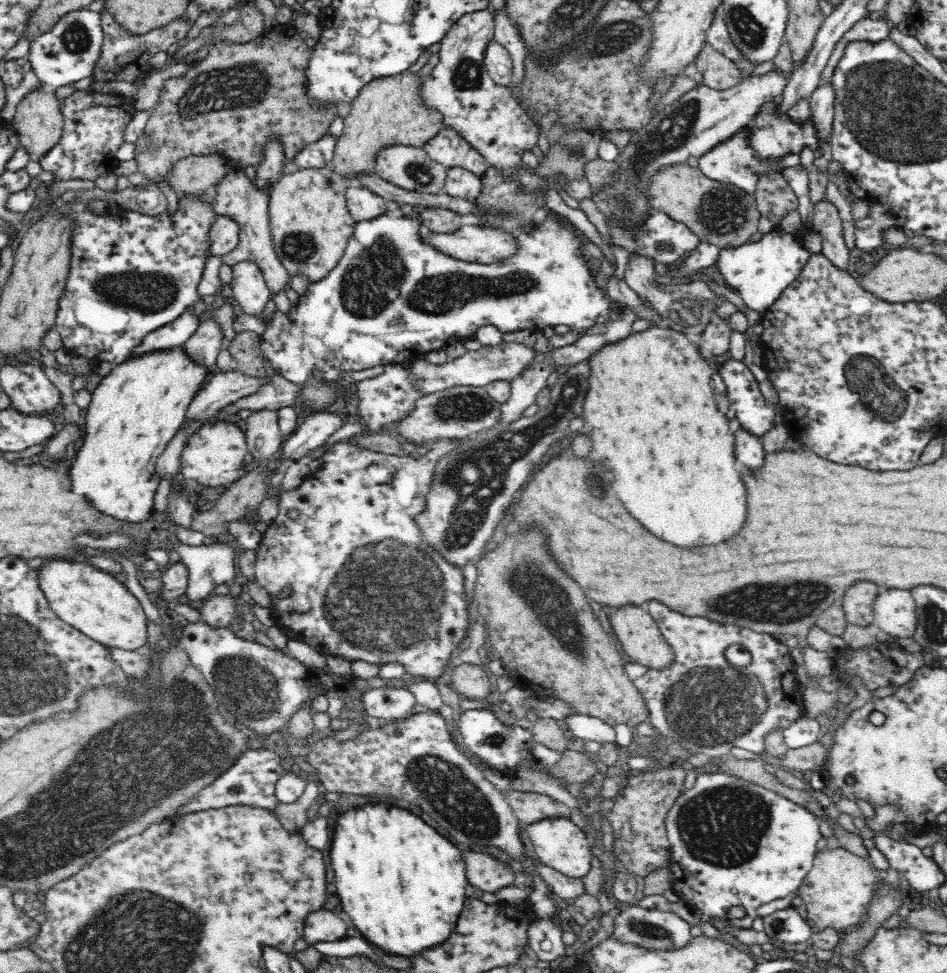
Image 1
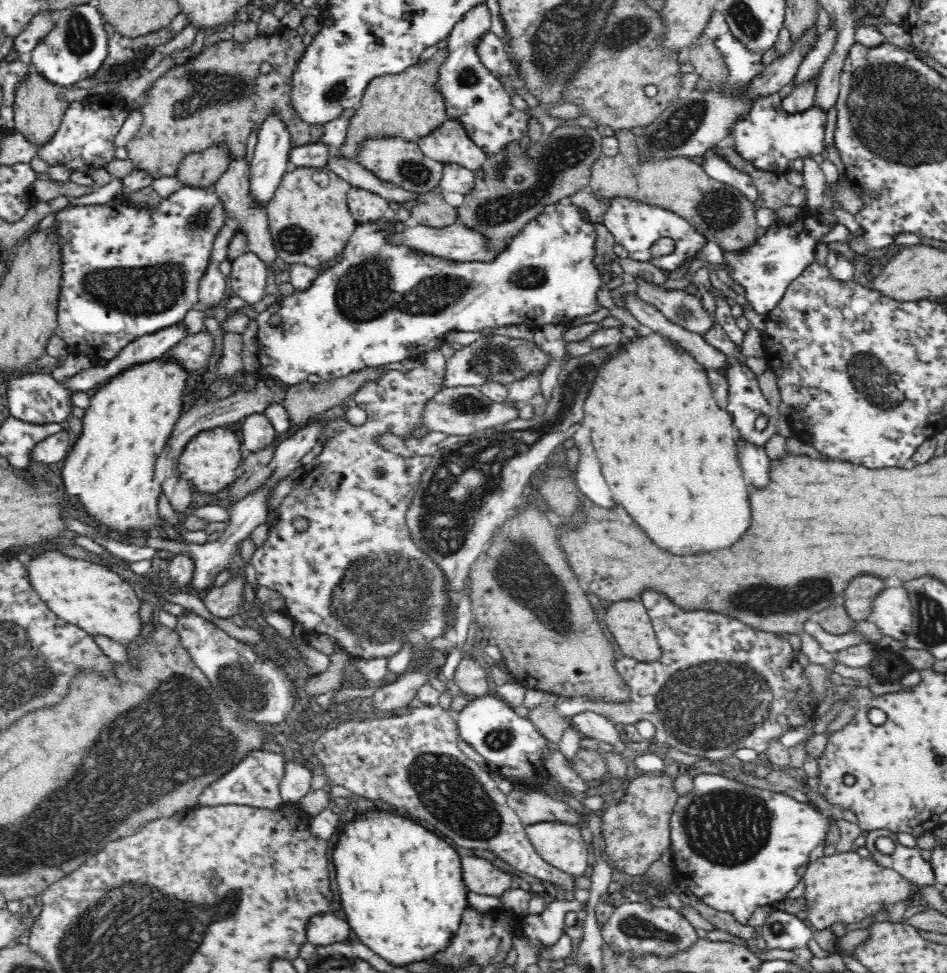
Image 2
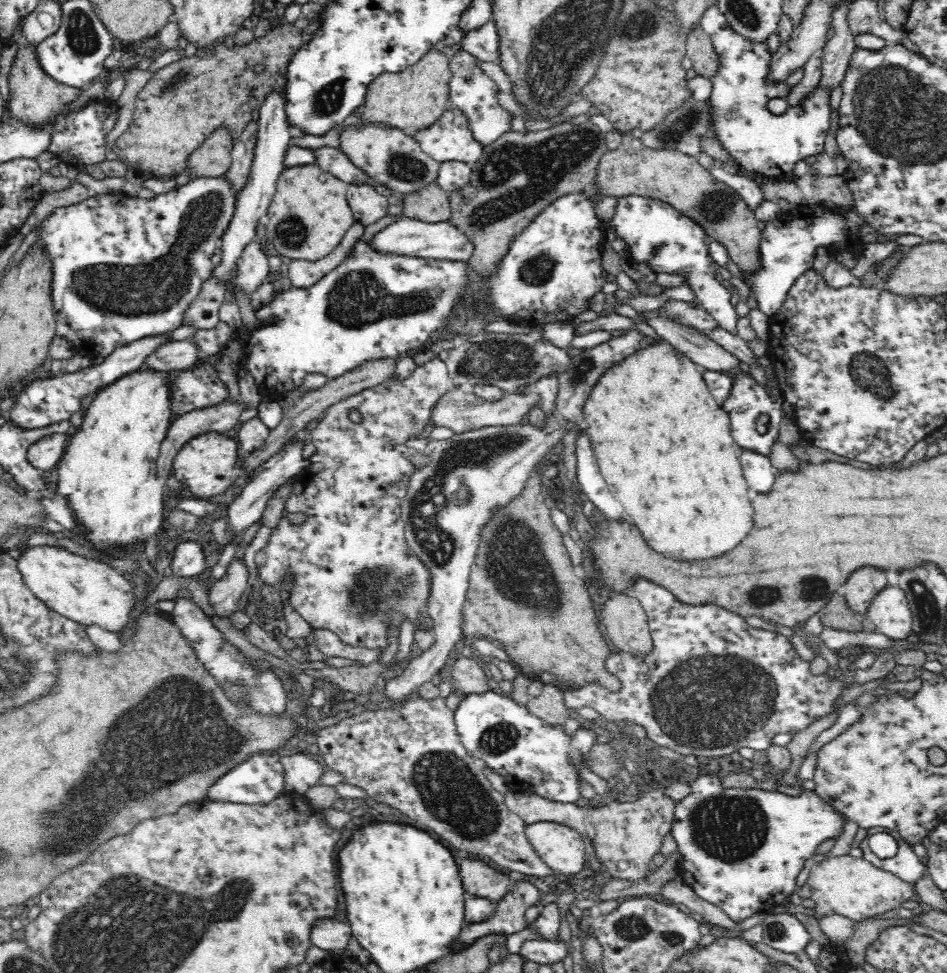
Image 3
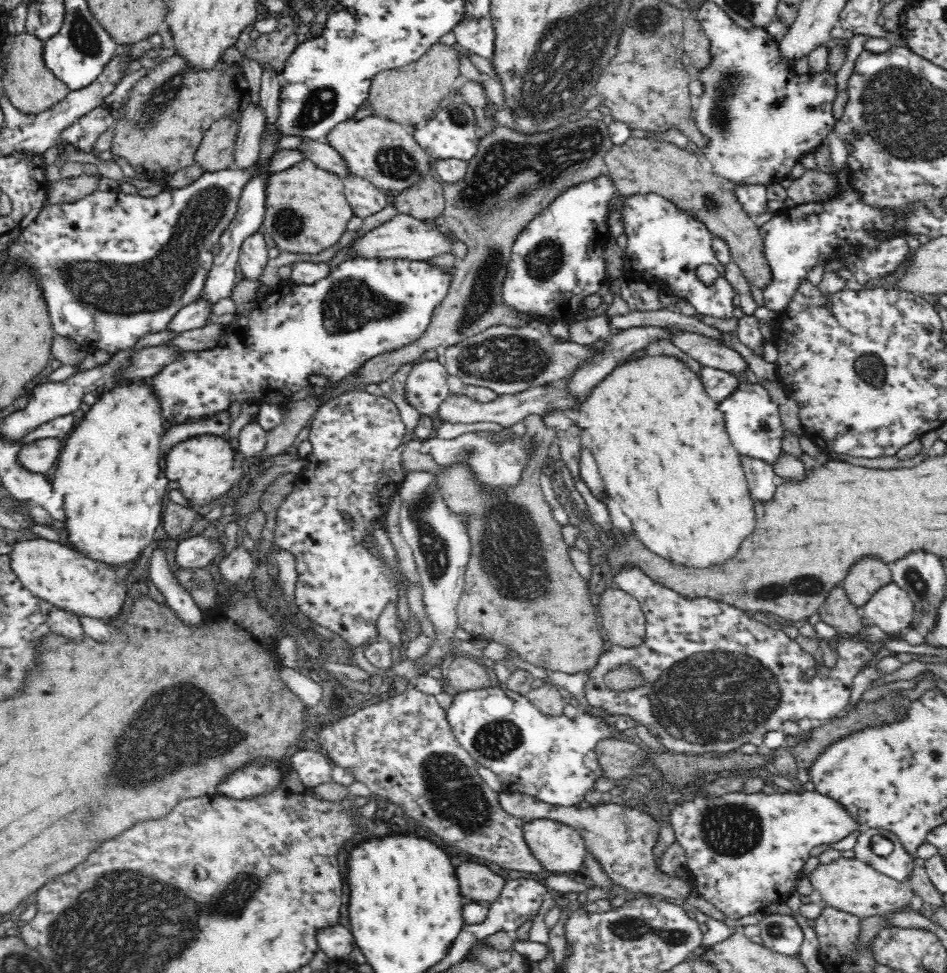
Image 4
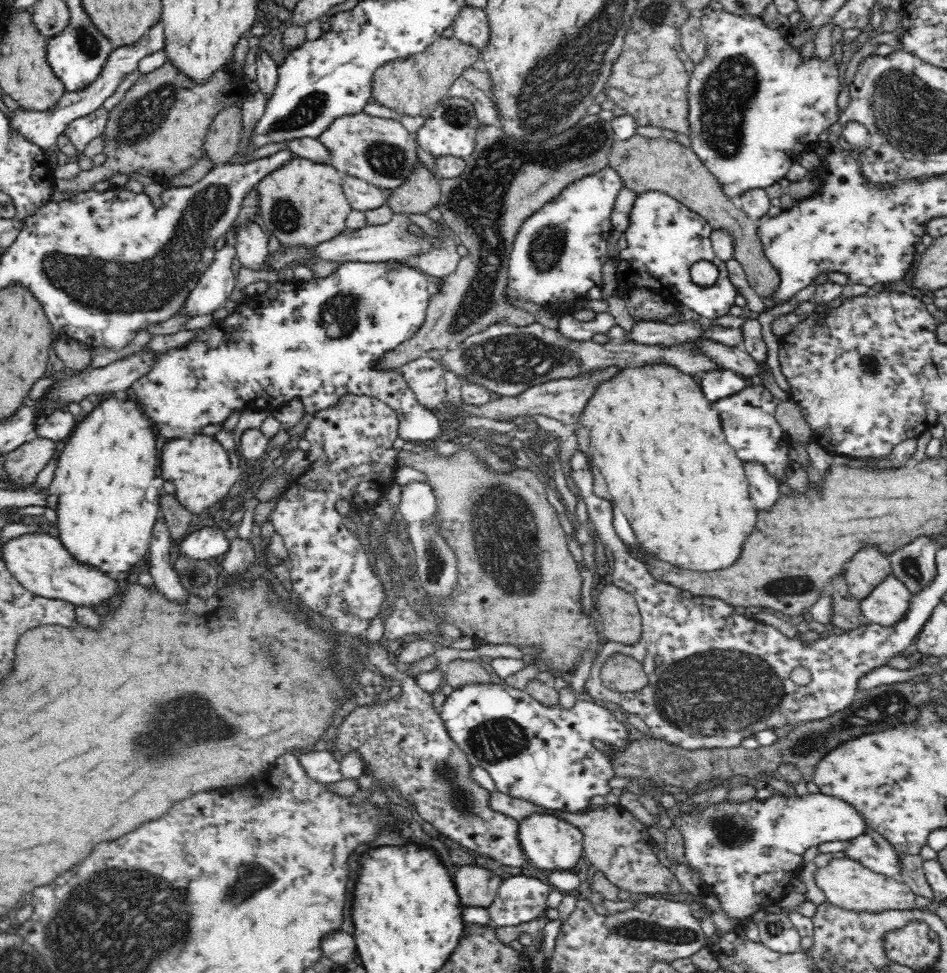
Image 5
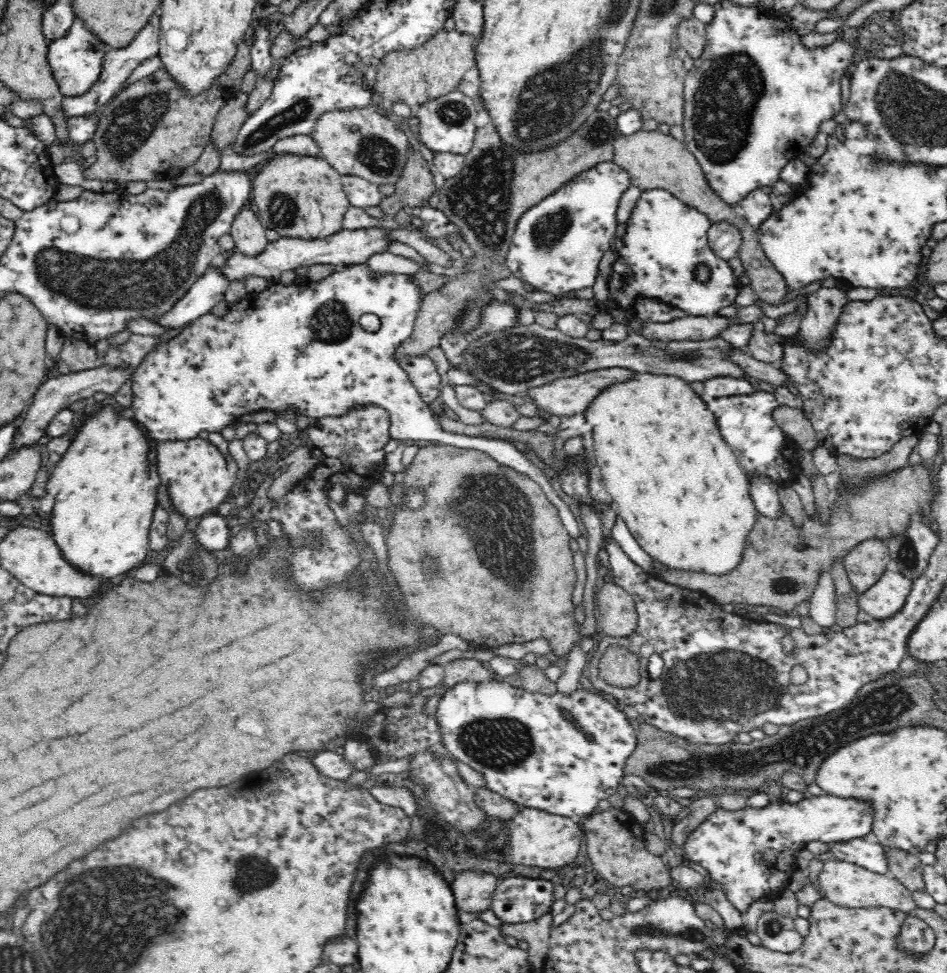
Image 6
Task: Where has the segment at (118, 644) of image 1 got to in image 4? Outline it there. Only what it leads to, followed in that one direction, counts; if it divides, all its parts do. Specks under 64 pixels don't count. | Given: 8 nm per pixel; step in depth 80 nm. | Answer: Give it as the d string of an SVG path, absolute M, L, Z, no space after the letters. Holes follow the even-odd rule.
M44 538L20 540L12 544L8 557L11 571L24 588L38 598L74 611L79 617L86 615L102 620L114 618L129 591L126 581L120 579L114 569L110 569L106 564L89 560L65 543L60 544Z

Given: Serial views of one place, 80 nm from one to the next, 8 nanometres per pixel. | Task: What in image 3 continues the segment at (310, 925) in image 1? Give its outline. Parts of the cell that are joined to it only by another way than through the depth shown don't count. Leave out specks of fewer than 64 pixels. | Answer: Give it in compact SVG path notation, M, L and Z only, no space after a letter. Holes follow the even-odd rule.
M334 917L326 918L326 922L318 922L314 930L310 932L310 939L314 946L323 951L346 951L350 942L350 926L342 924L342 920L334 920Z

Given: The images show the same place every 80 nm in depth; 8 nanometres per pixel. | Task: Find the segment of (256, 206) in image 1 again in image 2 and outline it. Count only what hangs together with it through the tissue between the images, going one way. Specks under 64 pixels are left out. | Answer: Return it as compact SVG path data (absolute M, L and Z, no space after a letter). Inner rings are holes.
M244 157L232 158L228 170L216 182L216 196L221 198L222 205L225 206L225 216L228 222L234 224L235 228L240 229L242 235L246 237L246 252L250 251L250 253L258 255L258 258L266 263L268 274L272 273L275 276L273 266L278 256L270 234L267 210L261 202L258 202L257 198L252 196L250 173Z

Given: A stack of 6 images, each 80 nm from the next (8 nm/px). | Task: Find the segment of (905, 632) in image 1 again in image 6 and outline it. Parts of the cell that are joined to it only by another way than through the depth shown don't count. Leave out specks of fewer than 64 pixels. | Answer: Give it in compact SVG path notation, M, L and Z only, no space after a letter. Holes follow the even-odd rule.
M887 568L868 590L859 594L862 610L874 619L885 619L902 608L913 580L898 570Z

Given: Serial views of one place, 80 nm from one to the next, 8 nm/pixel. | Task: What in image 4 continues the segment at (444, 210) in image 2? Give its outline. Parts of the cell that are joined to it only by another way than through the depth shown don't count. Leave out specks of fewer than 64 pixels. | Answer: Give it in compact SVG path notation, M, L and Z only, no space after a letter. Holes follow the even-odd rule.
M432 173L422 175L406 190L391 194L391 203L400 214L407 214L422 221L442 216L444 189Z

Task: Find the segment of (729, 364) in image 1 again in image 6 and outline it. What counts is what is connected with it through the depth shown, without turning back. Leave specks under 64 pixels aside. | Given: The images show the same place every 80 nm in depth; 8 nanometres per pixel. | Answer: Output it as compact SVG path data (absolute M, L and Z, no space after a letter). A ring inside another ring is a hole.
M763 385L752 396L738 395L722 398L708 398L706 408L714 412L716 425L722 438L731 446L740 469L749 478L765 478L771 484L793 486L803 474L796 458L796 444L778 427L773 413L782 407L775 396Z

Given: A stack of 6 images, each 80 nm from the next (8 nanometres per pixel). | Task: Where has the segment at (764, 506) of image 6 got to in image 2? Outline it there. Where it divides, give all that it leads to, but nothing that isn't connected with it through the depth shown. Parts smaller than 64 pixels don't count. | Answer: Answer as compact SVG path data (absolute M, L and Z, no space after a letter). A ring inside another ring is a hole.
M742 441L744 446L737 446L738 462L742 464L744 478L748 484L754 484L758 488L766 486L770 482L771 459L767 456L764 447Z

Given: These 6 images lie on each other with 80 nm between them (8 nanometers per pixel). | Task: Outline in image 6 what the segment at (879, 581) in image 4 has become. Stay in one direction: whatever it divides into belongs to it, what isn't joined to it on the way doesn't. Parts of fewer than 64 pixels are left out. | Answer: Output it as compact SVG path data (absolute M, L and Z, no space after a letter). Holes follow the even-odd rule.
M868 538L856 544L841 561L854 590L860 594L878 582L882 571L887 569L888 560L888 544L880 538Z

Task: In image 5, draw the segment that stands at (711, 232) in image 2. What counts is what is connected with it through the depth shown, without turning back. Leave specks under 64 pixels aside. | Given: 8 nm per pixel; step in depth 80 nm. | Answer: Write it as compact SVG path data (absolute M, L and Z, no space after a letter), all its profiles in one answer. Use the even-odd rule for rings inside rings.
M634 134L632 138L615 139L609 154L609 165L624 177L624 186L636 194L652 190L672 195L675 203L682 204L700 214L712 228L726 227L734 235L734 256L745 270L749 285L762 298L774 298L780 290L780 273L763 252L759 225L750 220L737 201L726 199L715 178L702 164L698 155L678 141L663 138L645 138Z

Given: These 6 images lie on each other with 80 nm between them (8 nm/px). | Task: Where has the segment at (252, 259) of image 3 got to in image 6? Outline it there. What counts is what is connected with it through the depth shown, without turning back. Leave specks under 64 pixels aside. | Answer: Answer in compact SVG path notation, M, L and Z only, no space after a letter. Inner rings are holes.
M249 203L240 207L234 215L229 234L233 237L235 248L242 253L255 255L266 246L266 228Z

